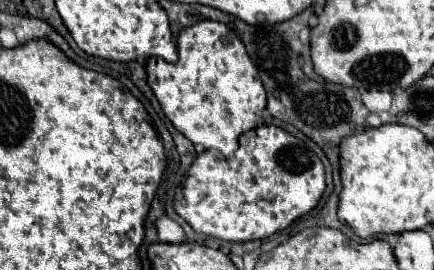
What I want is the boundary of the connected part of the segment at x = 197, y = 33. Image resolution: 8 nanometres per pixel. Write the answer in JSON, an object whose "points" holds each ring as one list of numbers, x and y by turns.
{"points":[[199,21,177,35,177,63,151,57,145,63,147,83,153,89,163,113,191,143,233,153,239,135,261,123,267,95,259,73,249,59,245,45,223,23]]}

